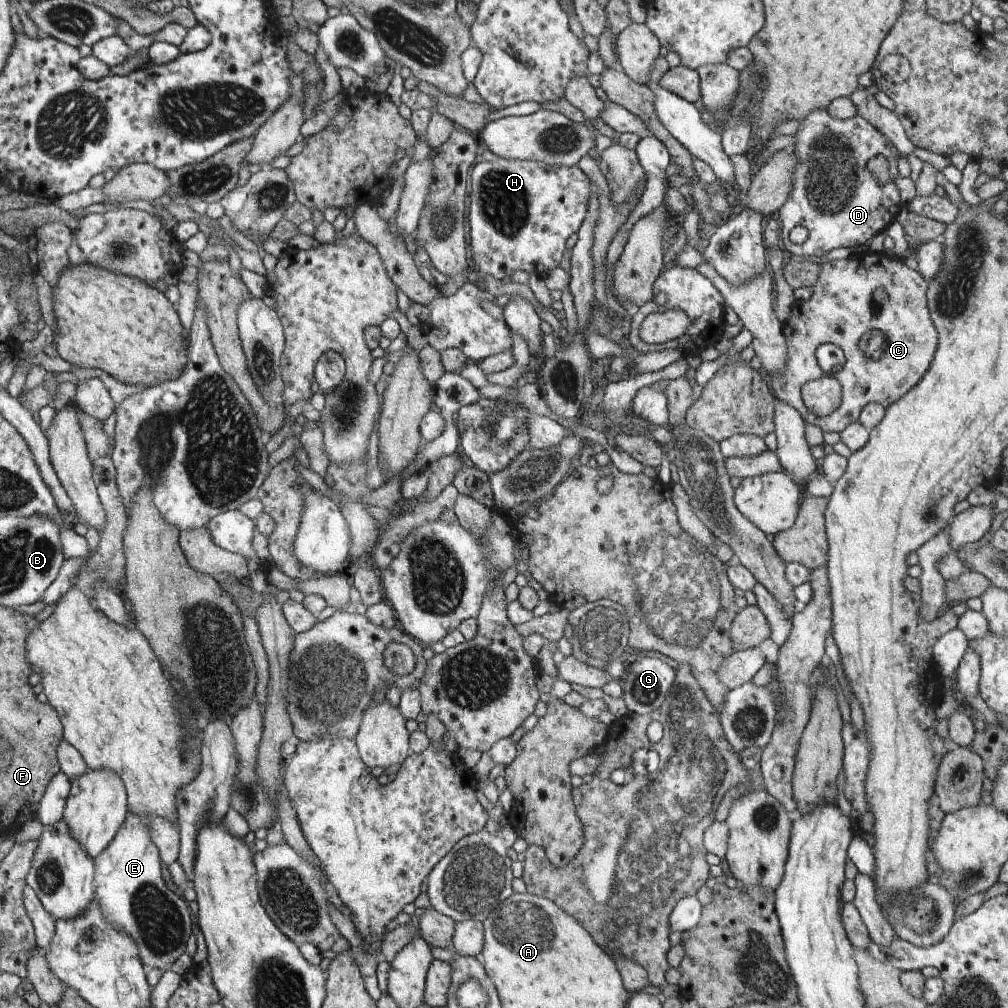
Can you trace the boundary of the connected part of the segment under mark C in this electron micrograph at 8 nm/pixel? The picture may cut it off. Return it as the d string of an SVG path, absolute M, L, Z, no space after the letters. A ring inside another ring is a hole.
M872 250L862 256L821 261L821 271L813 286L812 296L807 301L792 304L791 315L782 324L787 342L786 370L782 375L772 375L769 381L772 394L778 400L793 406L808 425L816 425L822 432L840 434L850 423L858 422L862 409L868 403L876 403L887 409L914 388L930 368L939 338L927 303L928 282L919 272L906 267L903 261L897 256L889 258L884 252L875 253ZM876 288L883 288L888 294L888 299L882 305L876 304L872 299ZM825 342L839 346L846 362L843 369L834 374L841 386L841 403L830 414L818 416L805 405L801 386L826 376L814 355L818 346Z

